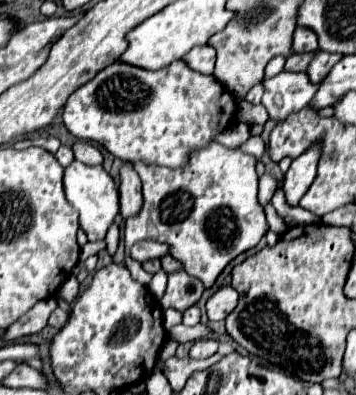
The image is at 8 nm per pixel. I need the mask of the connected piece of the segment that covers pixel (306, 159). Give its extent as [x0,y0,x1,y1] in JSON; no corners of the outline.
[282,142,322,206]

